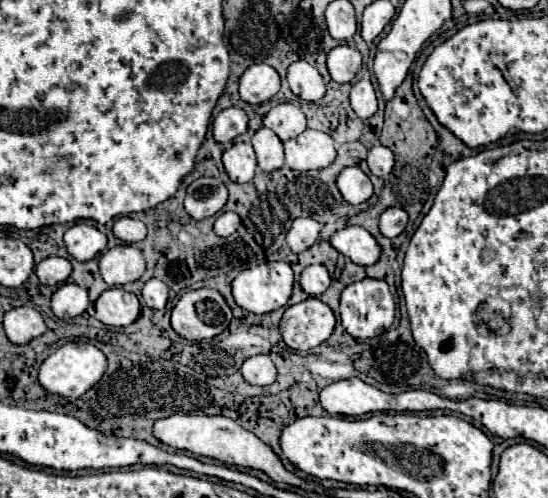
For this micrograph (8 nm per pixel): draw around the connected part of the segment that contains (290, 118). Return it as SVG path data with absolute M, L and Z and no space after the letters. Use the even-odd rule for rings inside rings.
M284 103L268 111L268 115L264 117L264 127L272 129L280 137L280 141L290 141L306 129L306 117L298 105Z

